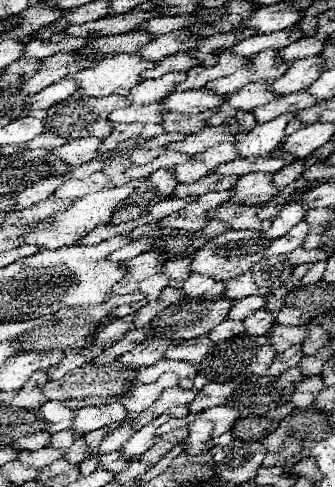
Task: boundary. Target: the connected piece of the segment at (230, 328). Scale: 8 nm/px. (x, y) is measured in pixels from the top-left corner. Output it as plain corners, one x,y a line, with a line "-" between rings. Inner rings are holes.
225,319
207,337
211,339
213,345
217,345
217,343
221,343
225,339
231,339
231,337
237,337
237,335
245,335
243,333
243,323
241,321
229,321
229,319

